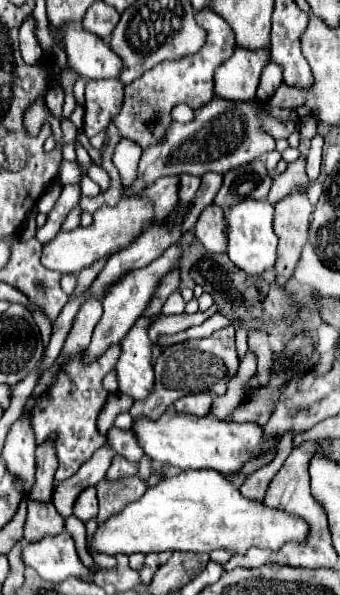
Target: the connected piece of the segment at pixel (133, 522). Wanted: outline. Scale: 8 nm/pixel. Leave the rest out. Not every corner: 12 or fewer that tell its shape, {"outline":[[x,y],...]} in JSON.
{"outline":[[186,470],[98,524],[88,552],[242,554],[302,518]]}

